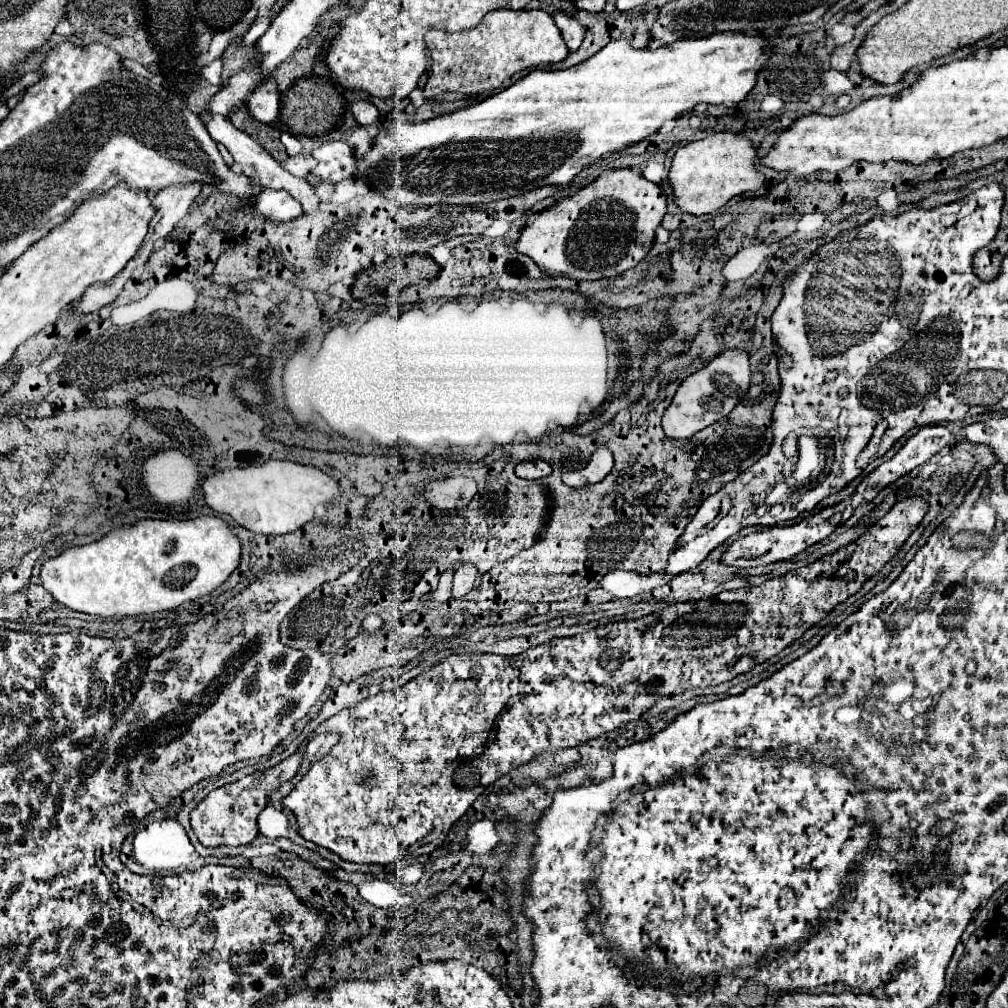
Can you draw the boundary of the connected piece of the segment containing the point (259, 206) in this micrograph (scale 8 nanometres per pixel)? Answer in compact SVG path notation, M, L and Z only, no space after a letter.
M262 190L254 196L252 208L262 212L272 222L288 222L303 214L298 200L294 200L286 190Z

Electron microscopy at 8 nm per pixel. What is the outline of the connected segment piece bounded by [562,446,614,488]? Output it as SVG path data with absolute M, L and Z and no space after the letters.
M600 446L594 454L592 454L592 460L588 462L588 466L580 472L566 472L562 476L564 484L566 486L572 486L572 488L582 488L582 486L588 486L588 484L596 484L596 482L602 482L610 470L614 466L614 460L612 460L612 452L606 448L606 446Z

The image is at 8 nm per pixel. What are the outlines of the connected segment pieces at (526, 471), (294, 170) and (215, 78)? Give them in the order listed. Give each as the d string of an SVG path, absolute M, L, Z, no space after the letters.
M528 460L528 462L520 462L516 466L516 476L520 478L528 478L528 480L538 480L544 476L550 476L550 464L544 460Z
M298 154L298 156L290 156L288 160L284 160L282 166L294 176L308 176L312 168L316 166L316 160L312 154Z
M221 58L216 59L200 71L200 76L212 85L219 85L222 73Z

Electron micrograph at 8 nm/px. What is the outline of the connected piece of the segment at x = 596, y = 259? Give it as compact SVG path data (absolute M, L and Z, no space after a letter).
M630 168L604 170L592 184L578 190L574 196L542 210L534 222L526 224L516 242L520 254L530 256L538 268L550 276L568 276L574 280L600 280L618 276L638 266L654 244L654 232L666 214L666 196L658 184L646 180Z

